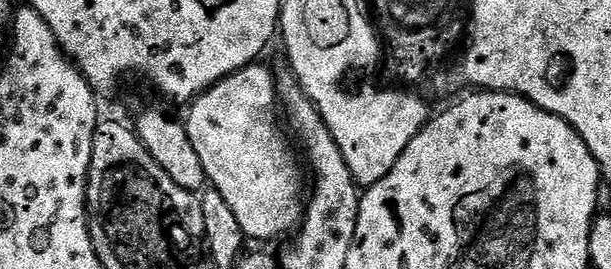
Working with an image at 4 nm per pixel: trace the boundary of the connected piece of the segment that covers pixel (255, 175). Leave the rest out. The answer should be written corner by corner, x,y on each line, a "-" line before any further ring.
253,64
244,66
238,72
226,76
221,82
213,84
187,107
186,129
198,160
202,160
205,179
211,189
220,193
222,199
234,212
240,231
245,239
280,238
287,230
295,231
302,218
302,198
300,202
300,170
296,158
288,151
288,142
280,135
276,123
278,114
278,90
274,76
267,68

